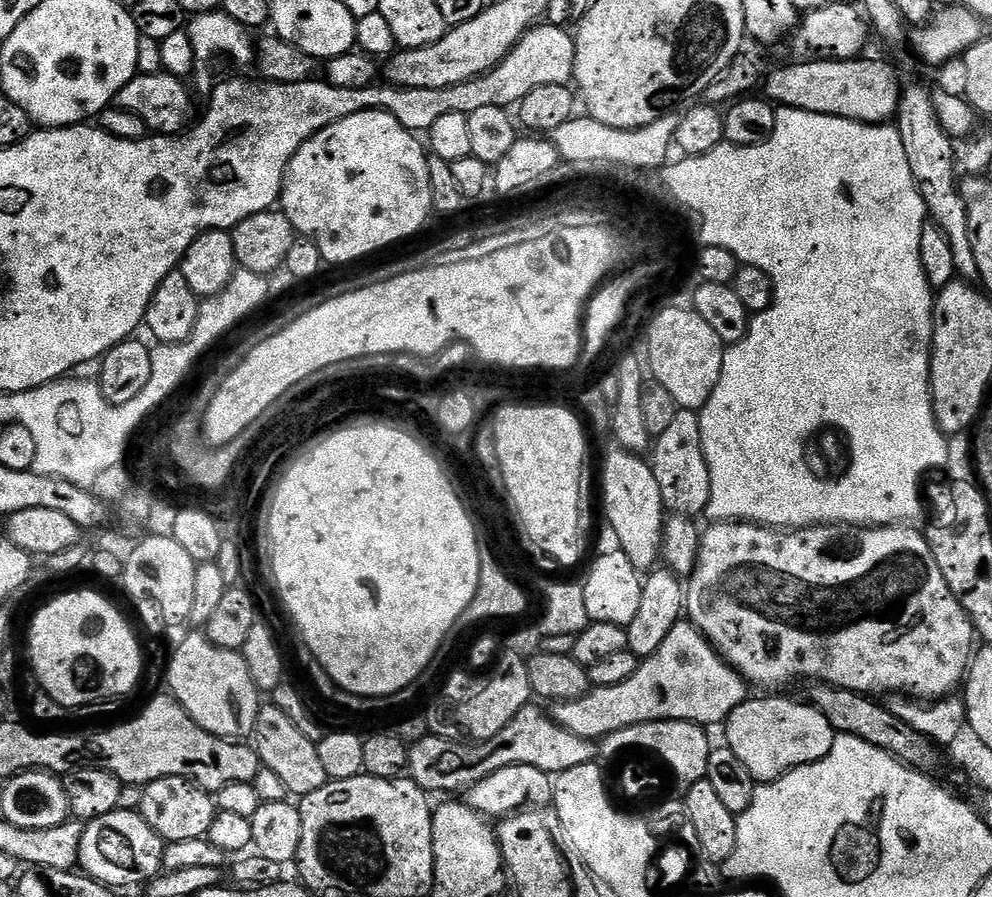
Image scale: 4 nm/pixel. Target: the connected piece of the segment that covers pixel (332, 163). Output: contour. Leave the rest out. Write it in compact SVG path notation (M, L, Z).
M359 112L350 114L341 120L335 120L330 126L326 126L321 132L316 132L306 141L301 148L296 151L294 158L286 166L284 175L284 185L280 191L278 201L279 211L290 218L290 222L296 227L297 233L305 240L312 240L318 250L322 250L322 258L329 265L331 264L352 264L355 260L360 260L363 256L368 256L371 252L376 252L379 248L384 248L387 244L396 244L399 240L404 240L407 236L412 236L424 223L428 216L433 215L432 191L430 190L430 170L428 169L428 156L423 143L420 144L413 133L407 132L405 128L395 120L390 114L385 112Z

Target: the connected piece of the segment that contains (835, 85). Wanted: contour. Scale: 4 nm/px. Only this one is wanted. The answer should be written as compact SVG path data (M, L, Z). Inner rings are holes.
M808 58L803 62L796 62L800 64L788 64L785 68L776 68L768 77L766 75L762 80L763 99L771 102L773 105L782 108L797 108L798 110L806 110L810 114L826 114L827 116L837 116L838 118L846 118L853 120L859 124L883 124L891 121L896 114L896 107L900 105L900 94L902 91L901 81L896 81L896 72L888 64L883 64L880 60L864 60L865 58L857 58L855 60L826 60L823 58Z

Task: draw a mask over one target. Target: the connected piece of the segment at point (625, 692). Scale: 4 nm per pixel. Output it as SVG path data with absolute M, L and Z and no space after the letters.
M681 618L663 639L658 650L641 659L638 670L626 678L626 682L618 682L618 686L602 686L592 688L582 698L562 700L553 703L550 708L552 719L558 722L570 734L587 740L603 741L605 736L618 730L626 730L630 726L649 724L659 720L685 720L691 724L709 726L723 725L728 716L745 700L749 699L750 688L743 676L725 662L723 656L712 647L712 643L700 633L695 624L687 618Z

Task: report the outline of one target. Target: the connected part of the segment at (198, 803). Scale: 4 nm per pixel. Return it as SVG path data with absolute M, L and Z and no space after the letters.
M181 776L158 778L139 789L140 817L168 844L186 842L190 838L205 838L218 817L218 809L213 793L199 788L193 780Z

